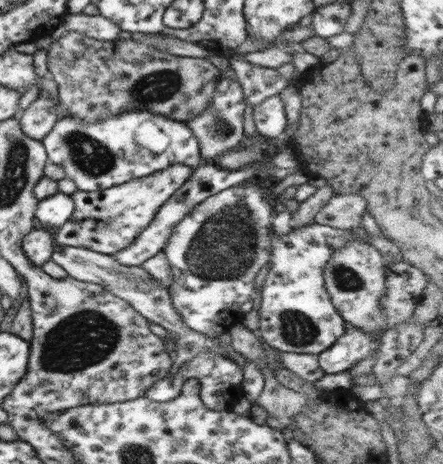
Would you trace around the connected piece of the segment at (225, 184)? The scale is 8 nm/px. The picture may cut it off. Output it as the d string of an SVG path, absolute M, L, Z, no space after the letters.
M206 163L194 168L194 171L190 174L190 178L174 192L174 195L172 195L171 199L167 200L167 203L164 203L160 207L160 210L154 216L154 220L148 224L148 227L144 231L140 232L140 236L132 240L130 246L114 254L116 261L120 265L141 266L146 260L153 258L166 247L166 243L168 243L168 239L170 239L170 235L172 235L172 231L174 231L176 225L200 203L208 199L210 195L214 195L223 189L228 189L228 187L232 187L233 185L252 181L261 176L263 176L263 172L259 163L252 163L238 170L227 170L218 164Z

